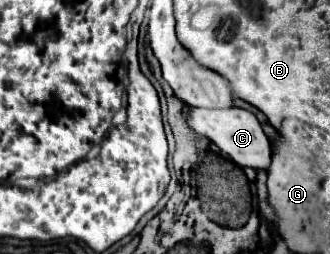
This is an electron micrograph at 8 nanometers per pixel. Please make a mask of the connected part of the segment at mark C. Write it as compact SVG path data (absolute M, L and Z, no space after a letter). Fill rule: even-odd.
M192 107L187 111L188 127L196 135L204 136L217 144L221 149L221 155L227 159L233 159L239 167L253 167L253 169L269 169L271 165L271 145L267 135L263 133L261 123L257 117L239 107L231 109L209 109L204 111L202 108Z

